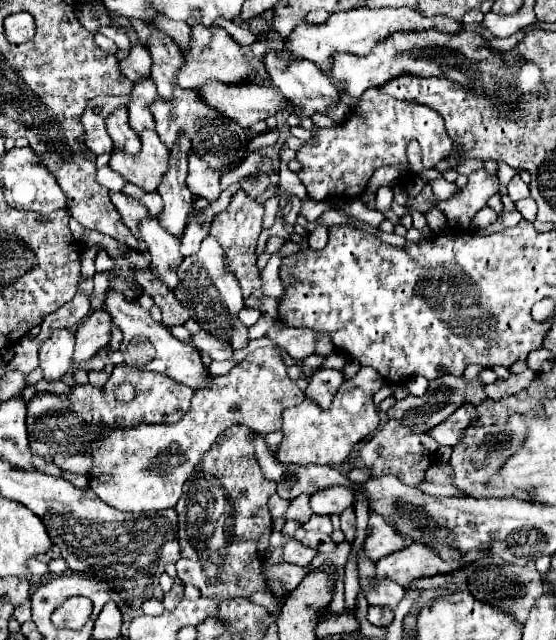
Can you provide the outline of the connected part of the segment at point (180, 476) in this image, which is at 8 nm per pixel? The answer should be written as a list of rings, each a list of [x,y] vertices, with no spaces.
[[[257,348],[251,352],[239,366],[235,366],[225,376],[215,376],[211,380],[209,388],[197,390],[189,412],[181,418],[177,424],[141,424],[135,428],[111,428],[103,426],[101,434],[95,442],[89,444],[89,448],[81,450],[83,456],[89,456],[93,460],[91,470],[85,474],[89,478],[91,490],[109,506],[123,510],[123,512],[149,512],[149,510],[165,510],[173,508],[177,500],[183,494],[183,484],[193,472],[193,468],[201,462],[203,454],[211,448],[215,438],[227,430],[233,424],[245,424],[251,430],[257,430],[259,434],[269,434],[275,430],[281,430],[281,414],[285,408],[299,406],[305,400],[303,390],[297,388],[297,384],[287,376],[287,366],[283,364],[281,356],[275,348]]]

